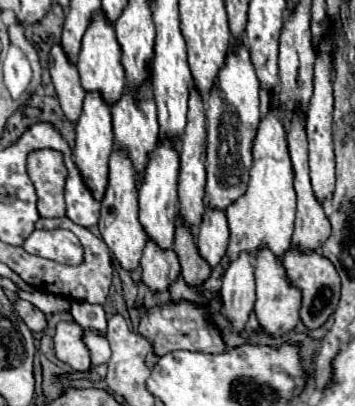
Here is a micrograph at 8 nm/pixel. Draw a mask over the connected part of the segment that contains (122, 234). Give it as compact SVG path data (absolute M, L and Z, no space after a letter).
M113 151L109 161L109 185L105 191L105 197L101 201L101 219L99 219L99 233L105 245L109 247L113 259L119 263L119 267L127 271L135 271L139 267L139 259L143 253L143 247L147 243L147 235L137 219L137 173L133 171L129 159L125 157L125 151Z

